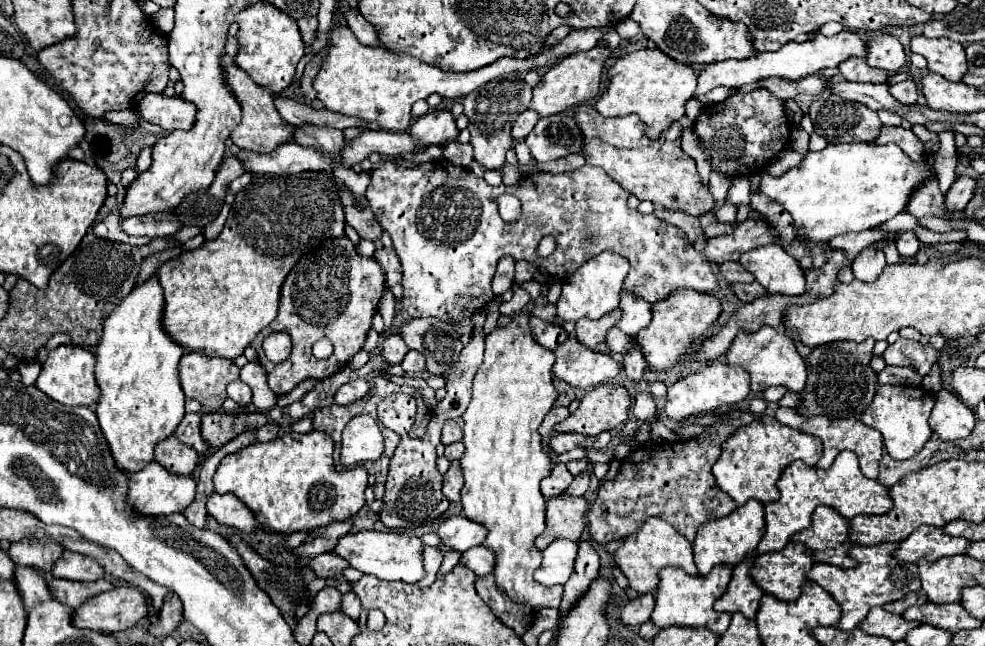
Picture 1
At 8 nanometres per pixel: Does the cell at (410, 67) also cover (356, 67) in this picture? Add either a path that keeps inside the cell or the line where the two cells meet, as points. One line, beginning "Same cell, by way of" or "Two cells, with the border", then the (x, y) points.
Same cell, by way of (383, 62)

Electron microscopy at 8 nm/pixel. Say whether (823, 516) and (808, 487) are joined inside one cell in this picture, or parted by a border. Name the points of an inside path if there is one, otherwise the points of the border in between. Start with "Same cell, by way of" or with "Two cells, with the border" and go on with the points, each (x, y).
Two cells, with the border (790, 541), (793, 534), (799, 533), (811, 525), (813, 510), (816, 510), (817, 506), (821, 504), (834, 508), (843, 518), (850, 521)

